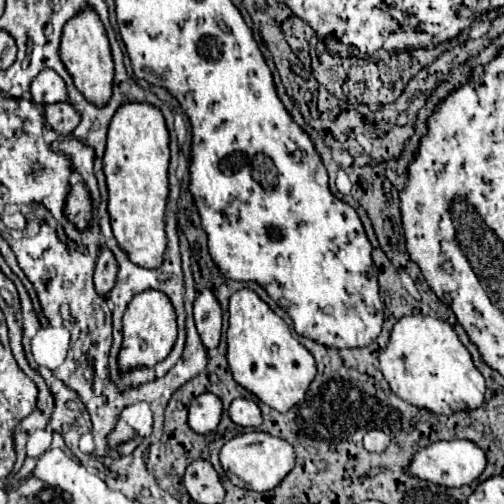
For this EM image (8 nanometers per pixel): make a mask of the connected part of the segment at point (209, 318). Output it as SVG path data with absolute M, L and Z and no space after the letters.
M202 290L194 300L194 322L204 346L208 350L216 348L222 330L222 310L212 290Z

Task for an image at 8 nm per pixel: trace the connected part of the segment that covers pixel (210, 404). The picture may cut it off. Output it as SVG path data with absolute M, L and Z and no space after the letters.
M206 392L200 394L198 398L192 400L190 404L190 422L188 426L196 432L196 434L208 434L212 430L216 430L218 422L222 416L222 402L218 396Z

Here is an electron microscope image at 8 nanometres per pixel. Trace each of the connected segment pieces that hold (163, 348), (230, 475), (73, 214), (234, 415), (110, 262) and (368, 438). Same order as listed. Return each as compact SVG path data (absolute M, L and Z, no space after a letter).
M144 290L136 294L124 312L122 320L122 348L118 352L118 368L120 372L128 372L134 368L146 368L162 362L174 342L176 342L176 312L168 296L160 290Z
M258 430L234 436L220 450L220 464L226 472L226 478L234 486L254 490L254 492L268 492L272 488L276 488L282 482L282 478L294 468L294 462L296 462L294 448L286 440L274 438L274 436L270 436L266 432L258 432Z
M74 182L68 192L68 200L64 202L64 214L76 226L76 230L86 230L92 216L92 202L84 182Z
M236 398L230 404L230 418L234 424L242 428L258 428L262 424L262 414L260 414L258 404L246 398Z
M102 248L96 260L96 270L94 270L94 286L100 296L108 296L108 292L116 284L116 274L118 274L118 264L108 248Z
M370 430L364 436L364 448L368 452L384 452L388 448L388 444L390 444L388 434L384 434L382 430Z

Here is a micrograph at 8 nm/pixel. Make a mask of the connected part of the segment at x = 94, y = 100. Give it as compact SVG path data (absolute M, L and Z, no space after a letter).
M86 8L76 14L64 26L62 44L60 44L60 60L64 62L68 74L72 76L78 92L94 106L102 108L112 96L112 78L114 78L114 62L110 54L110 44L104 32L104 26L94 10Z

